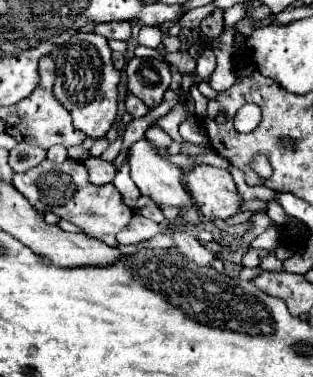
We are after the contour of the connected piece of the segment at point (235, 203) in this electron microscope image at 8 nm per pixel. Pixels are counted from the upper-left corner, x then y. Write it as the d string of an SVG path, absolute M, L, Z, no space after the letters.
M194 164L190 170L182 170L182 174L188 192L206 218L218 216L226 220L238 212L242 200L228 170L210 164Z

